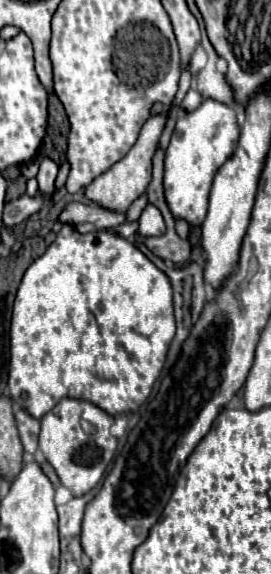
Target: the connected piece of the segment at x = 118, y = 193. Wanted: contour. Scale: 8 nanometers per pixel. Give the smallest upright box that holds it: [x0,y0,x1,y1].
[84,113,166,213]

